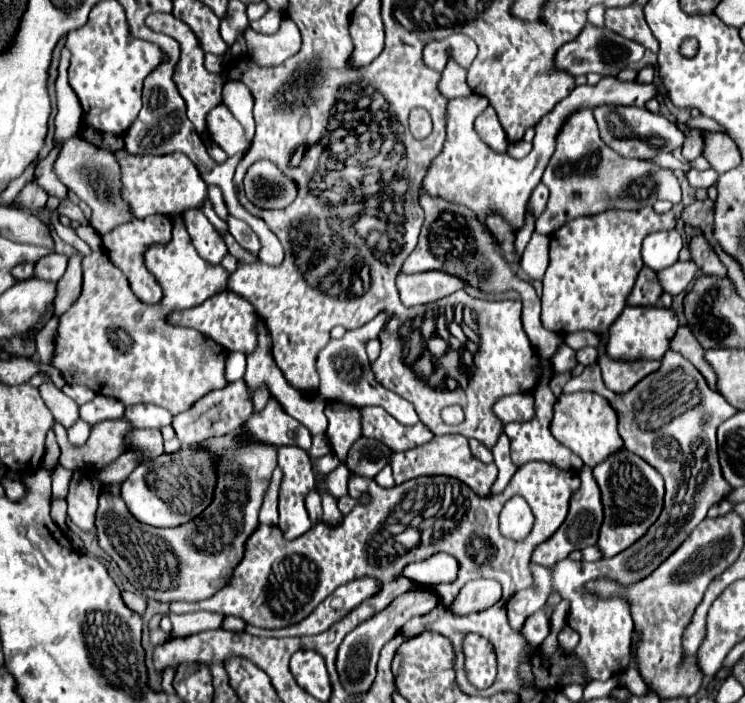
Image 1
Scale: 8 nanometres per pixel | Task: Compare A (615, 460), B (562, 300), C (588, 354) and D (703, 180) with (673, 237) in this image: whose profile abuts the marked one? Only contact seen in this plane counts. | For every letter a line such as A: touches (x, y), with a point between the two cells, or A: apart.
A: apart
B: touches (643, 240)
C: apart
D: apart

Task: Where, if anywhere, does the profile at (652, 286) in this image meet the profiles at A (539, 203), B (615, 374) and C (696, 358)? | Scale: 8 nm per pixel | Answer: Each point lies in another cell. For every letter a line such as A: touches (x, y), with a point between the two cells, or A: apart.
A: apart
B: apart
C: apart

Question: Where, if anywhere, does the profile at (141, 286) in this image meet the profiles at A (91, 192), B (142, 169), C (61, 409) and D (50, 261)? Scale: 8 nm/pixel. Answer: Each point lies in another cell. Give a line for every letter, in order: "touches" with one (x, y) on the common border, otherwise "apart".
A: touches (116, 225)
B: touches (153, 214)
C: apart
D: apart

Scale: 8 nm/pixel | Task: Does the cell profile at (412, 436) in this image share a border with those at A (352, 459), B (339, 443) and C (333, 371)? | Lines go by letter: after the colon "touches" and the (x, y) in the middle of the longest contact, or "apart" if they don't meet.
A: touches (378, 441)
B: touches (360, 422)
C: touches (389, 414)

